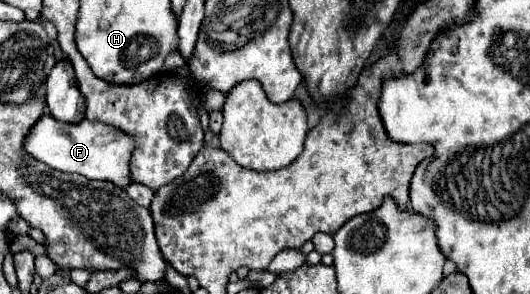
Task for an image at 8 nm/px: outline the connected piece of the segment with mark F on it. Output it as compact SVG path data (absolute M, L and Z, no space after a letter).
M43 115L27 133L23 141L23 151L51 169L65 173L79 173L87 179L111 181L117 187L127 187L129 179L129 155L133 151L133 141L125 133L111 129L103 123L89 123L83 119L77 125L55 121L51 115Z

